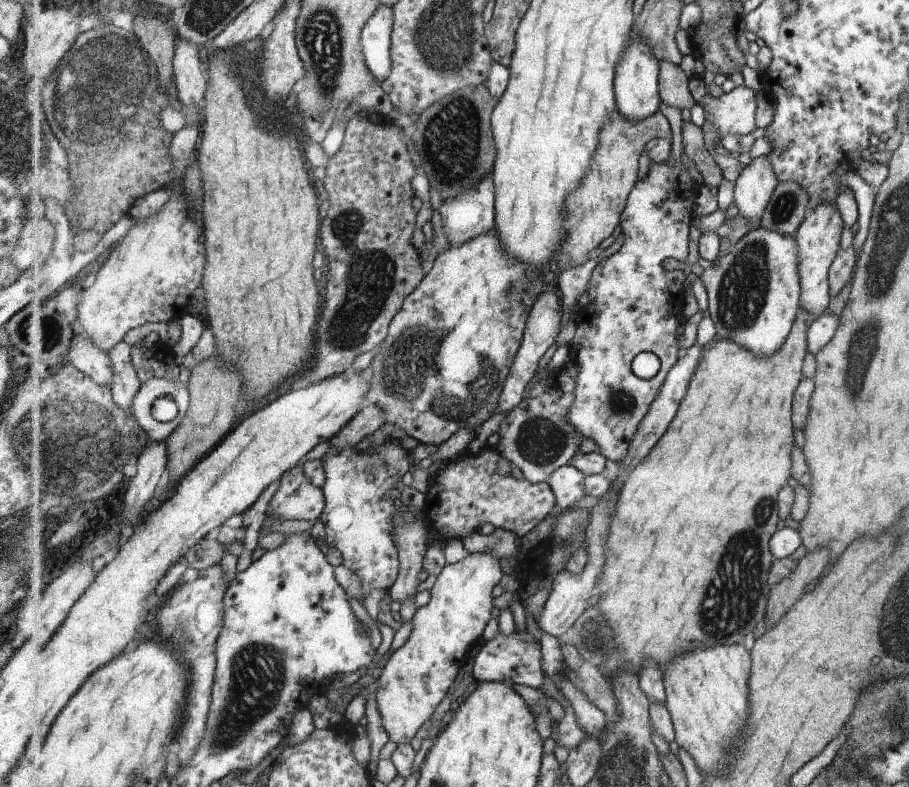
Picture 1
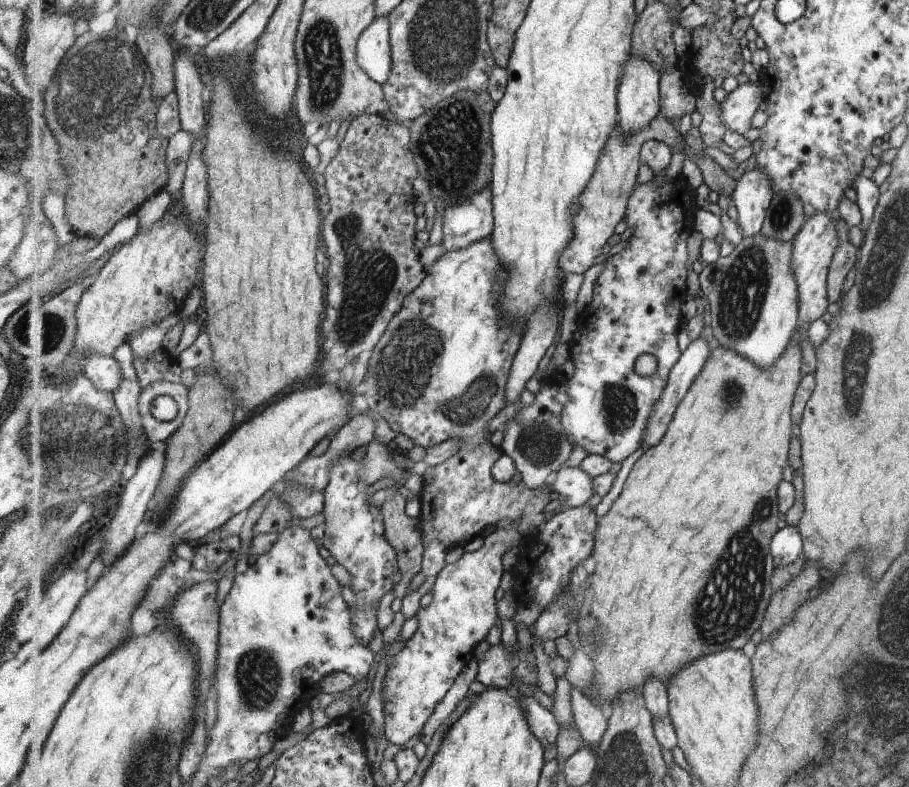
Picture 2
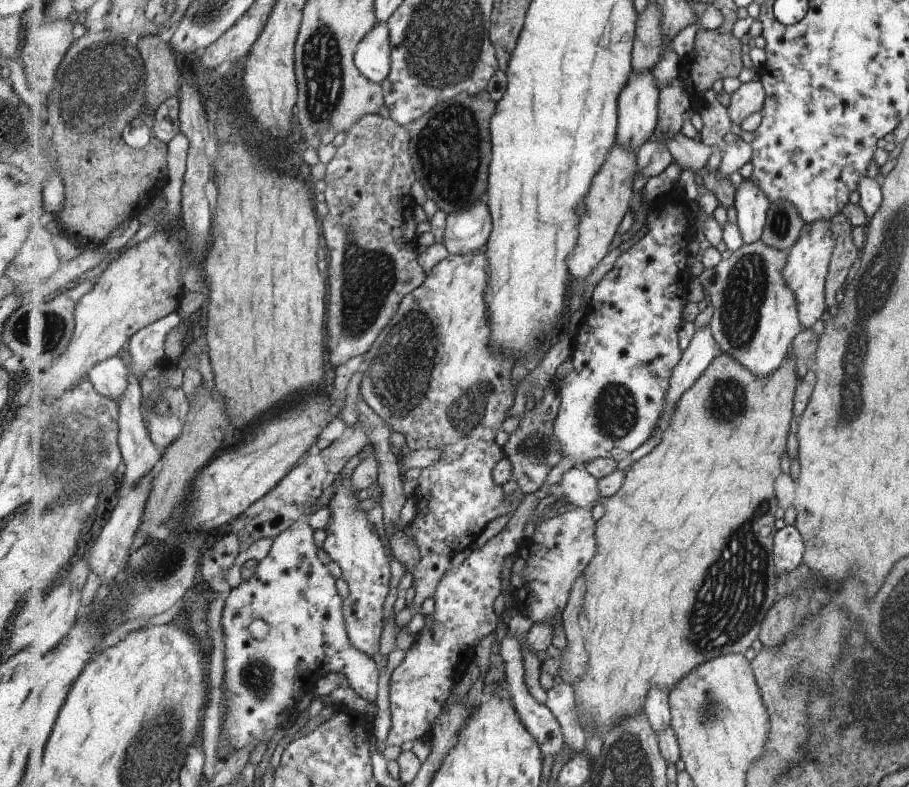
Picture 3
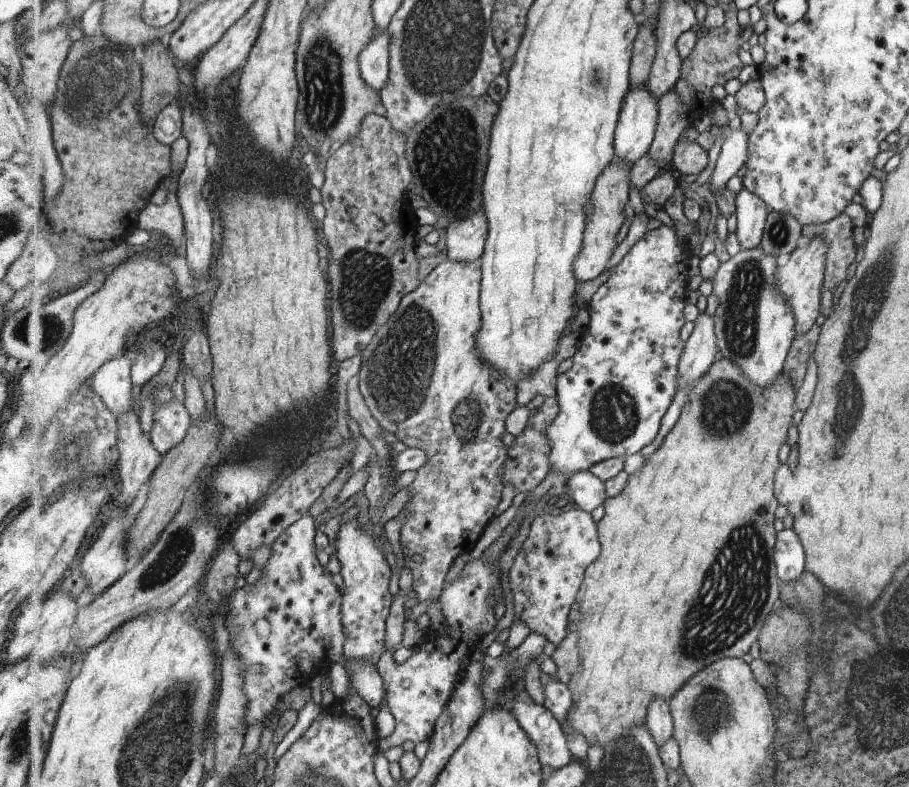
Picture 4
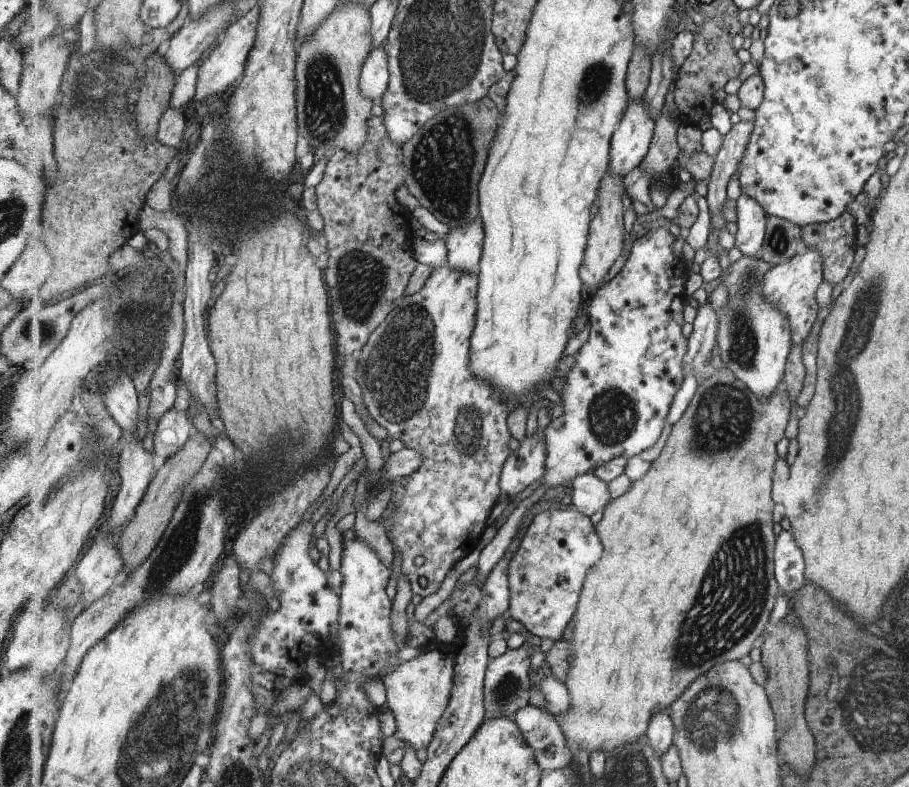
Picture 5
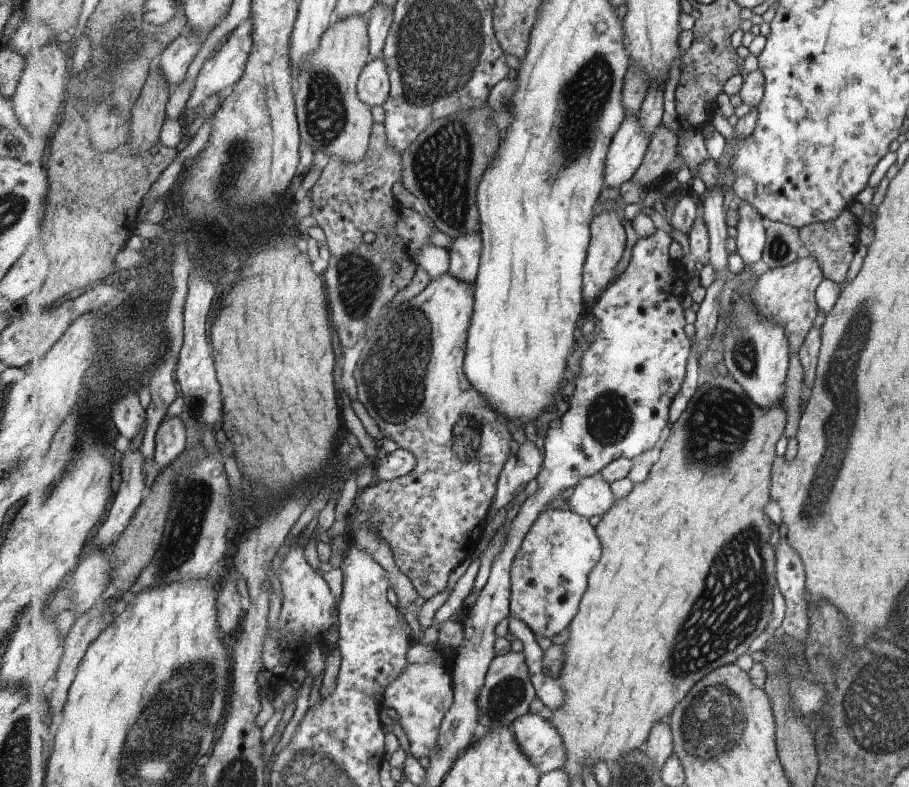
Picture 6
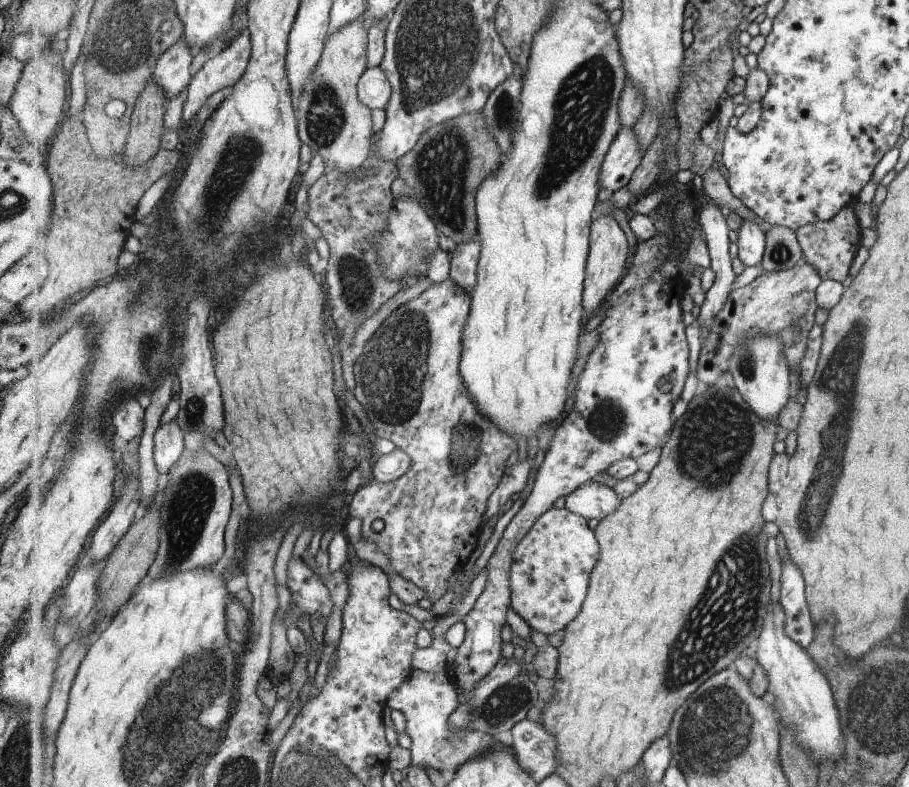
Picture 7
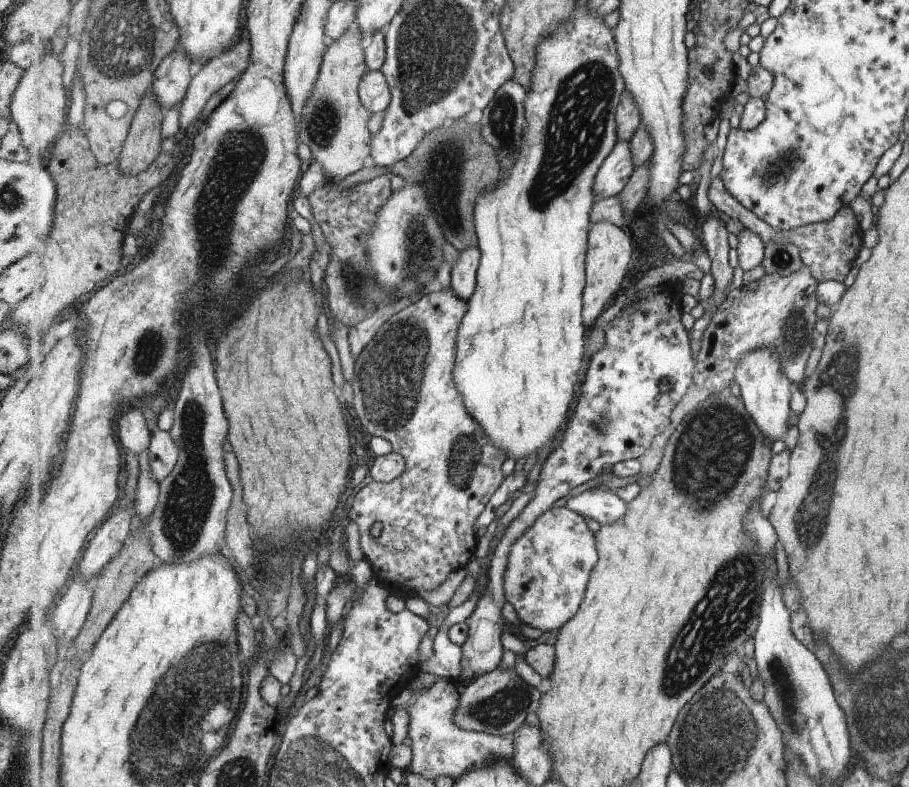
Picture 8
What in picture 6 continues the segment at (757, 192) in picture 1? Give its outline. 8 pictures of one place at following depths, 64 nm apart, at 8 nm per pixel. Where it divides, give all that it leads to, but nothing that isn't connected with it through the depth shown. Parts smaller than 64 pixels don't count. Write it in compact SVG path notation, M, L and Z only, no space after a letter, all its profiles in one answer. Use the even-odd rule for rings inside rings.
M745 202L736 204L740 220L736 228L737 253L745 265L754 265L762 261L766 248L767 221L759 214L759 210Z

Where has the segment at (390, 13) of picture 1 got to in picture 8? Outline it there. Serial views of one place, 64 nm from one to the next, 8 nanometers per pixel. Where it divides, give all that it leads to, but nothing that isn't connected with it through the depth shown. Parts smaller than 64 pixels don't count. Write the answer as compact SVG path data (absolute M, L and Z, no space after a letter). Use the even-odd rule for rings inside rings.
M368 70L359 85L363 104L373 113L386 111L392 101L392 92L385 73Z

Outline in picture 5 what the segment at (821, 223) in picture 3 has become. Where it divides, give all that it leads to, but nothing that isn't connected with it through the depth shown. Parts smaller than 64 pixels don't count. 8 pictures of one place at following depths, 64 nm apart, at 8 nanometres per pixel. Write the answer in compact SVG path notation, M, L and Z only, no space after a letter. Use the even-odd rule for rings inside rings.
M808 248L804 254L797 254L791 262L774 267L767 272L766 280L763 280L763 296L767 302L779 306L779 312L787 314L791 320L791 334L795 345L806 341L818 319L818 291L824 280L823 256L817 248Z

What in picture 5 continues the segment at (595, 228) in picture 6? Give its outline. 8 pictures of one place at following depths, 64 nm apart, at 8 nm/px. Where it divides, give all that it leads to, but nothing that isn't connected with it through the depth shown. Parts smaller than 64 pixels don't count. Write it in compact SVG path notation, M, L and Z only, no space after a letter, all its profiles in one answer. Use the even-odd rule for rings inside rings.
M608 172L606 180L602 184L598 205L599 212L595 215L590 226L590 239L588 242L585 260L583 260L580 276L587 287L587 292L594 294L600 287L599 284L605 280L607 272L615 264L615 260L620 257L623 248L623 196L627 197L627 192L623 188L624 180L621 176L615 176Z

